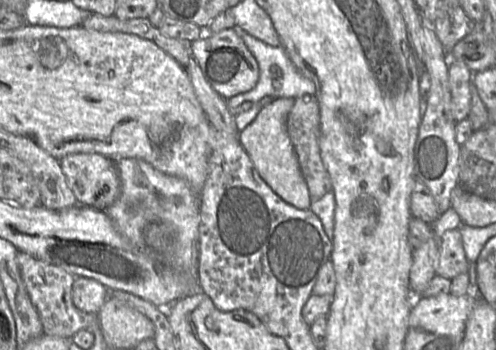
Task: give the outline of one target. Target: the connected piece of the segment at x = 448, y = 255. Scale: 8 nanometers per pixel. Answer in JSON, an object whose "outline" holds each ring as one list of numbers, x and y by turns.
{"outline":[[459,229,447,230,438,238,436,275,452,280,459,274,467,273,469,267]]}

